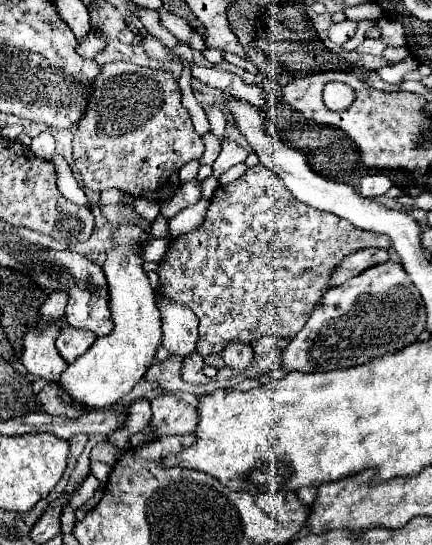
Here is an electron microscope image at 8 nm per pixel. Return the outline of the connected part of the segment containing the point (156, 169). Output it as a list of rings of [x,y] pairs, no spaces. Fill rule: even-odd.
[[[129,62],[105,64],[93,90],[93,102],[89,102],[89,110],[79,122],[77,134],[73,138],[75,166],[79,168],[85,186],[93,192],[119,188],[135,198],[147,198],[157,204],[173,198],[181,186],[181,166],[191,160],[199,160],[205,150],[203,140],[193,130],[189,110],[179,108],[179,102],[179,80],[169,70],[151,70]]]

